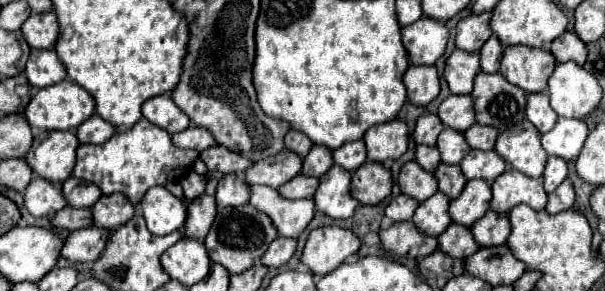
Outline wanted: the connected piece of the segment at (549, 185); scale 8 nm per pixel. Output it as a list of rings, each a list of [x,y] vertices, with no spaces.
[[[549,156],[547,166],[545,166],[545,174],[543,174],[543,180],[545,180],[545,192],[557,190],[557,186],[567,178],[567,170],[569,170],[569,168],[567,168],[567,160]]]

